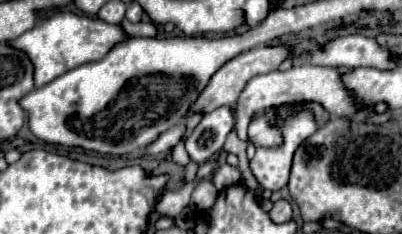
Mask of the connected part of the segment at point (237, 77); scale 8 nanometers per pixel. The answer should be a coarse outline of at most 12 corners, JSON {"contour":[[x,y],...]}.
{"contour":[[260,45],[228,61],[196,99],[208,113],[238,101],[252,77],[276,71],[288,45]]}

